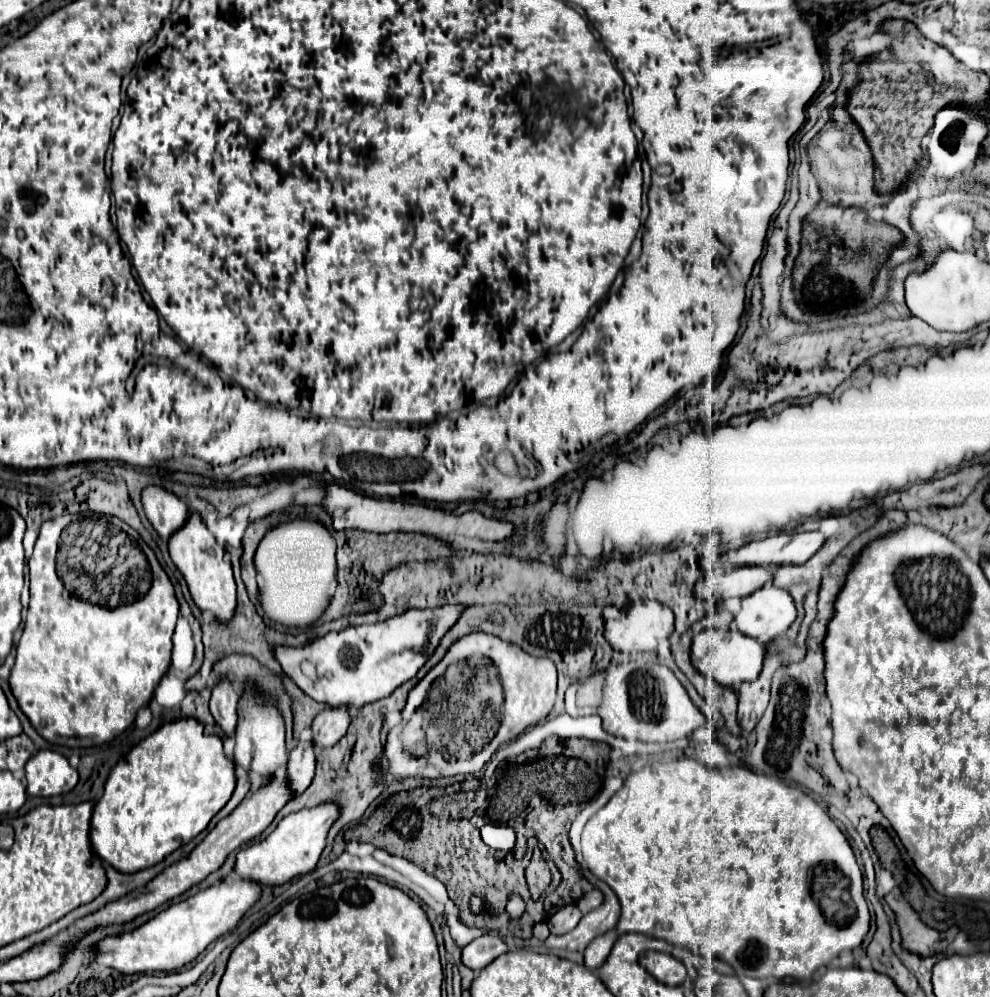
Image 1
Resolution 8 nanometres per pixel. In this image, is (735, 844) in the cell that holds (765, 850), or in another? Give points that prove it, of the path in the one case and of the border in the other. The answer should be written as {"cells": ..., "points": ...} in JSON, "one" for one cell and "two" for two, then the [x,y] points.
{"cells":"one","points":[[768,853],[752,864],[739,853]]}

